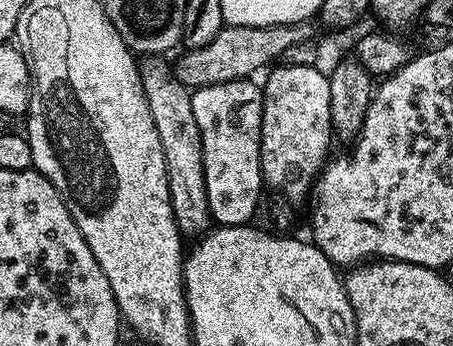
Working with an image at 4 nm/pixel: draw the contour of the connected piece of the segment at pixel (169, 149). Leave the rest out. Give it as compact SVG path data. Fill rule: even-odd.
M149 61L141 67L141 84L155 121L155 133L159 133L159 145L163 145L165 168L169 178L169 201L173 204L173 218L180 228L205 227L211 223L209 202L205 193L205 174L201 157L201 134L191 109L191 95L184 86L175 82L170 70L161 61Z

